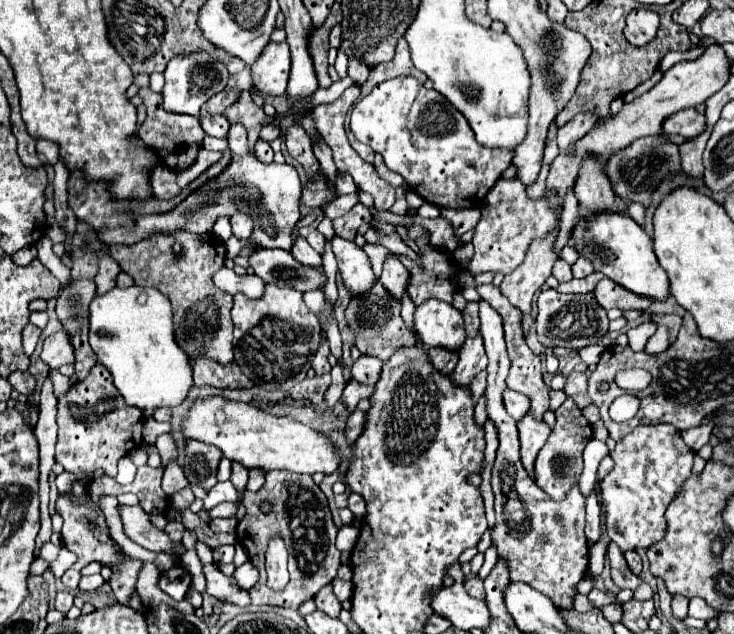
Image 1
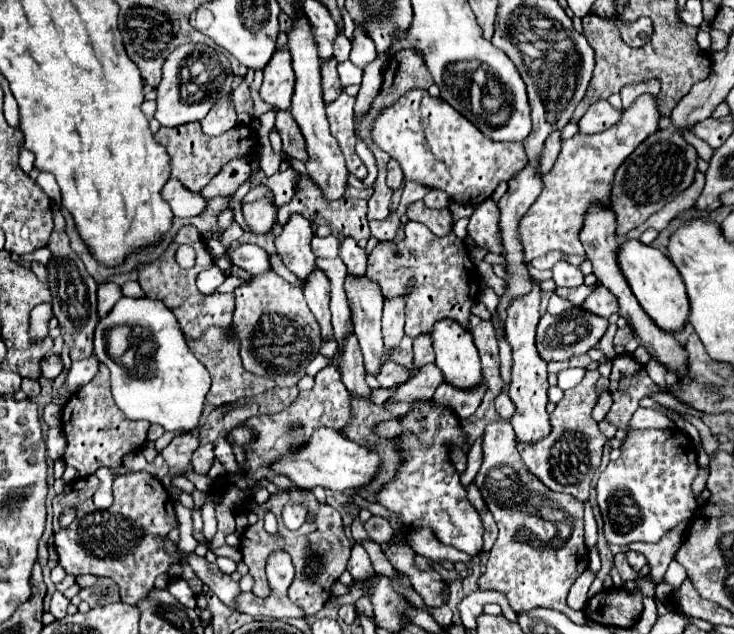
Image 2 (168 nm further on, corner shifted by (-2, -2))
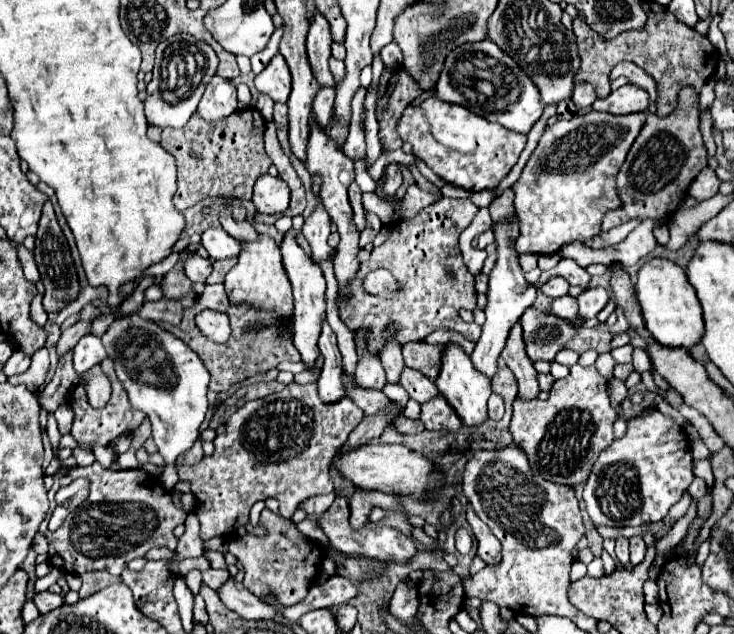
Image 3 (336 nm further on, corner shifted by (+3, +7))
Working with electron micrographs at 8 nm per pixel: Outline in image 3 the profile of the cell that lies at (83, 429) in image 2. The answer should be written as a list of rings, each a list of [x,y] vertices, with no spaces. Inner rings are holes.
[[[103,359],[103,361],[99,363],[99,367],[101,367],[103,373],[109,377],[111,387],[113,387],[111,399],[109,399],[109,403],[107,403],[105,407],[95,409],[95,407],[89,405],[89,401],[87,401],[87,385],[85,385],[85,383],[75,385],[73,391],[71,391],[71,395],[69,395],[69,405],[71,405],[73,413],[75,413],[75,421],[73,421],[73,427],[71,427],[71,435],[73,435],[75,441],[77,441],[77,447],[73,449],[73,457],[77,459],[77,465],[79,465],[79,467],[91,465],[91,463],[95,461],[95,457],[93,457],[93,447],[95,447],[95,445],[113,443],[119,435],[135,431],[135,429],[141,425],[141,421],[145,419],[145,415],[143,415],[141,411],[137,411],[137,409],[131,411],[131,405],[129,405],[129,401],[127,401],[127,393],[125,393],[125,389],[121,387],[119,379],[115,377],[113,361],[111,361],[111,359]]]

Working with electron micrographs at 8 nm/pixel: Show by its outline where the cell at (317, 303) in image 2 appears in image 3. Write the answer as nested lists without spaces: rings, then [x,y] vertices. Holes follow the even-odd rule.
[[[323,321],[323,331],[319,335],[319,351],[325,359],[323,371],[319,377],[319,397],[323,403],[333,403],[345,397],[345,387],[341,381],[341,353],[337,349],[335,333],[331,331],[329,323]]]

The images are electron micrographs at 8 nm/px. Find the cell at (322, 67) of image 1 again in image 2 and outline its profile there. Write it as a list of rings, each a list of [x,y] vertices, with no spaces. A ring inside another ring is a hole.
[[[332,58],[328,64],[322,64],[322,98],[326,104],[334,102],[344,86],[340,84],[338,72],[336,72],[336,58]]]

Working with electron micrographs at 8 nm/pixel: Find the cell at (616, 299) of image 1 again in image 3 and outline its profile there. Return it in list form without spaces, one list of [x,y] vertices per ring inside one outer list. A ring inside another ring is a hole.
[[[589,287],[585,289],[579,297],[577,297],[577,303],[579,303],[579,315],[583,319],[591,319],[595,317],[609,301],[609,293],[607,289],[603,287]]]

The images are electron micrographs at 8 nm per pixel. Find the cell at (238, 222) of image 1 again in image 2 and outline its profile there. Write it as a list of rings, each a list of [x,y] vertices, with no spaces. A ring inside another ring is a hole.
[[[260,198],[244,204],[244,218],[254,234],[266,234],[276,222],[276,204],[272,198]]]

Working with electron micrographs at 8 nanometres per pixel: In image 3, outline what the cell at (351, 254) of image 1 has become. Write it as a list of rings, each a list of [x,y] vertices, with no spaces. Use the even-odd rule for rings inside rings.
[[[355,331],[355,351],[357,351],[357,367],[355,379],[361,387],[381,389],[385,385],[385,371],[379,363],[379,355],[371,355],[367,351],[367,331]]]

